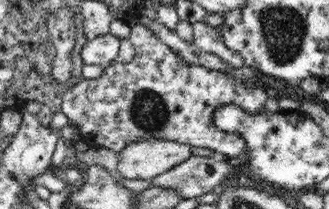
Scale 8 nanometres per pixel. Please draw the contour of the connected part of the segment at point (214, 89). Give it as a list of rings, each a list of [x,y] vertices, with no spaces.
[[[133,20],[129,38],[136,54],[133,56],[133,60],[129,60],[129,63],[111,61],[107,65],[103,66],[103,74],[101,74],[101,76],[93,79],[83,79],[62,94],[61,112],[67,116],[68,124],[76,126],[76,129],[82,136],[83,142],[87,143],[89,147],[109,148],[109,150],[114,150],[116,153],[120,153],[130,142],[137,141],[139,139],[172,140],[181,144],[187,144],[191,147],[195,146],[195,148],[209,148],[209,150],[216,153],[217,156],[225,157],[228,160],[245,153],[246,142],[241,138],[241,135],[236,134],[236,132],[223,132],[221,129],[217,128],[216,124],[213,124],[212,114],[221,105],[237,105],[237,107],[241,107],[241,109],[247,111],[247,113],[260,111],[265,107],[265,102],[267,102],[268,98],[267,91],[265,91],[265,89],[259,86],[253,87],[253,85],[251,86],[251,84],[247,84],[245,80],[231,77],[222,71],[219,72],[218,70],[207,69],[206,67],[202,67],[197,64],[187,63],[181,56],[179,56],[178,53],[175,53],[175,51],[169,48],[167,44],[163,43],[147,26],[134,22]]]

